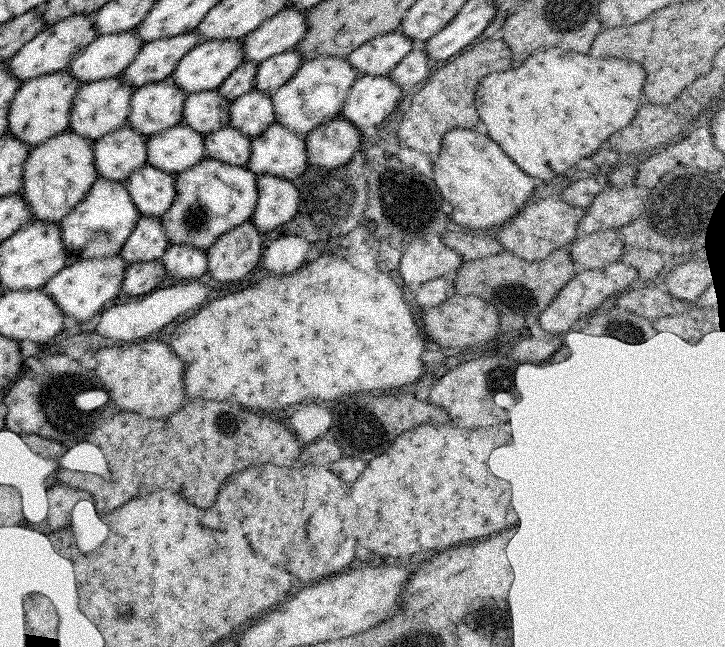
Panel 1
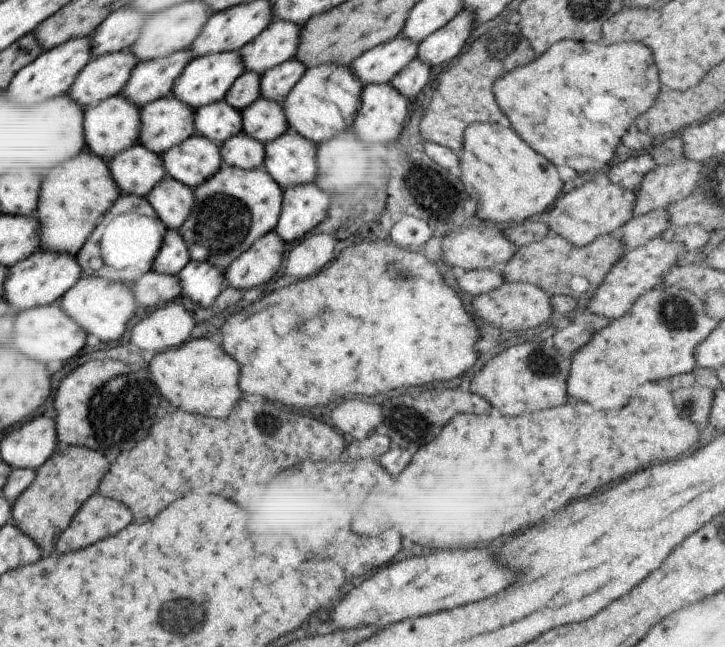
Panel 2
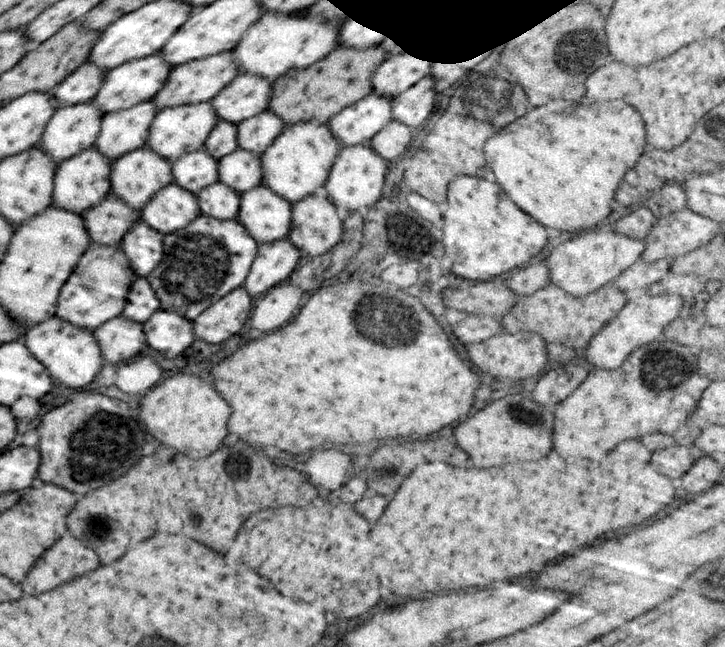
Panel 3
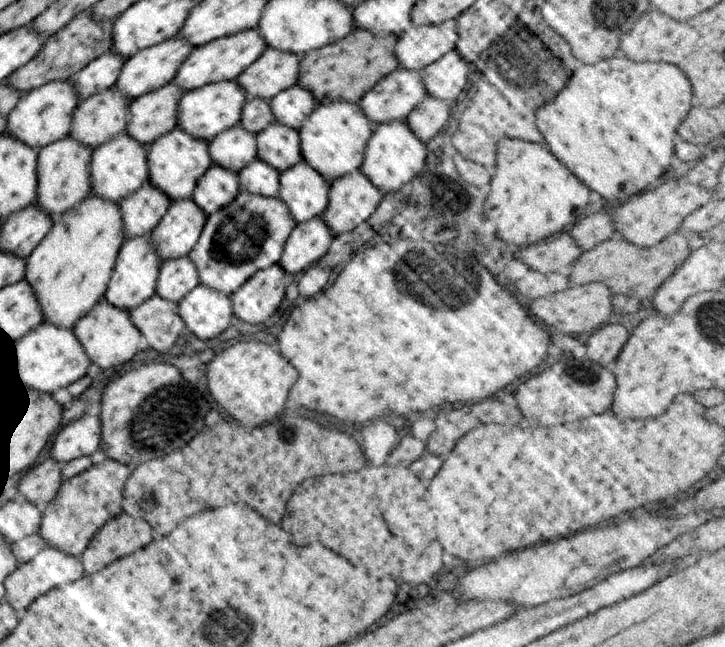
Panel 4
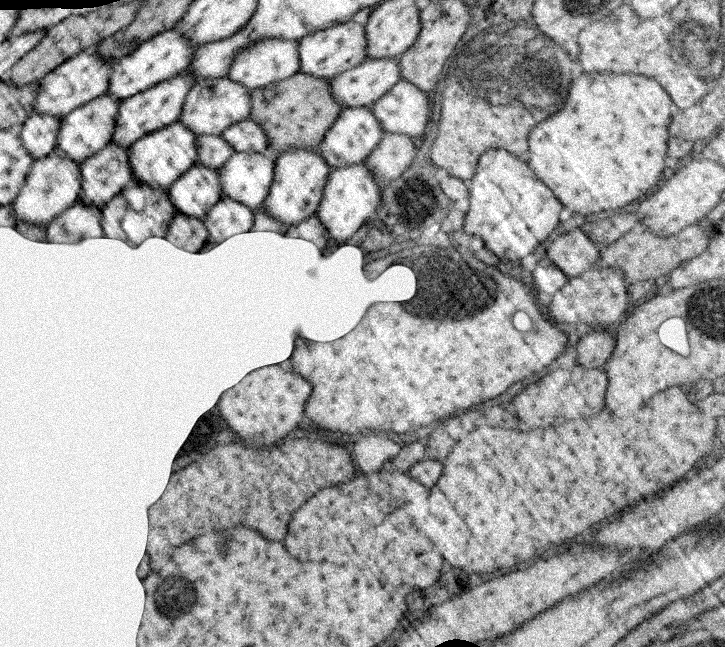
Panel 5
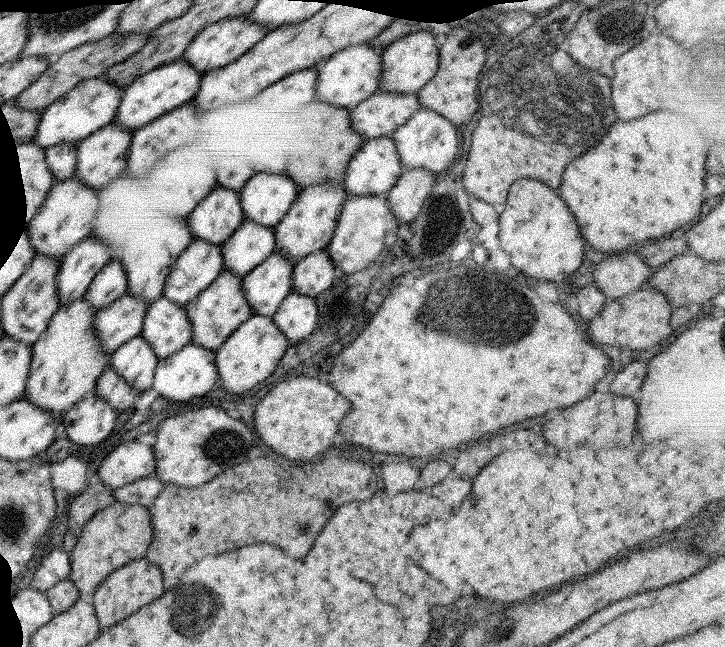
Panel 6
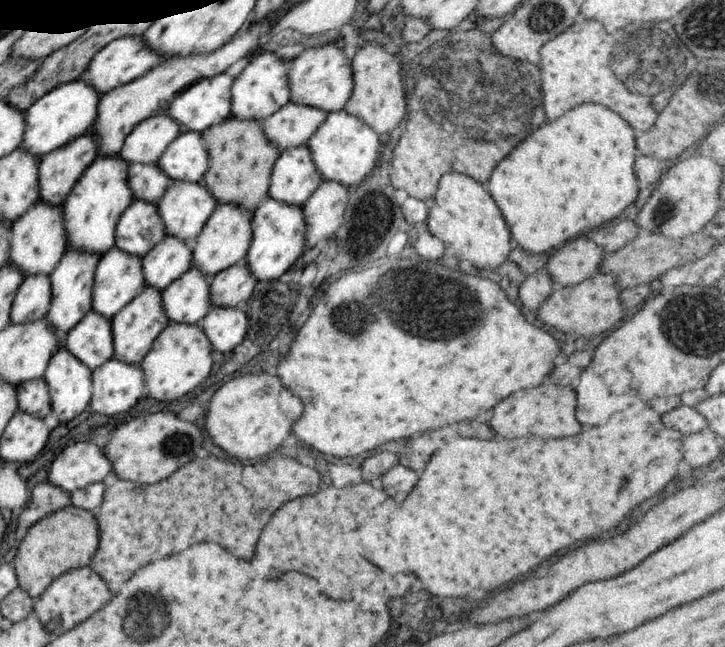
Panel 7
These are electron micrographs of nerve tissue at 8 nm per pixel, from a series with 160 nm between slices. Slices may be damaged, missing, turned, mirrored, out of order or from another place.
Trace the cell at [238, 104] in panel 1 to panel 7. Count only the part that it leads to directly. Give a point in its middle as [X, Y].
[186, 208]

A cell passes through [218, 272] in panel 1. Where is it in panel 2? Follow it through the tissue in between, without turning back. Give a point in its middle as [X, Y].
[256, 267]

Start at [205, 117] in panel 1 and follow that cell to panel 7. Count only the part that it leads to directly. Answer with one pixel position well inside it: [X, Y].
[141, 228]

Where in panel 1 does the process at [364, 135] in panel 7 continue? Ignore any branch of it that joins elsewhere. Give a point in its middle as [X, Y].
[477, 15]

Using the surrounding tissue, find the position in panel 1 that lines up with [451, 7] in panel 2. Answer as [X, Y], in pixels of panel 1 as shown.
[431, 17]

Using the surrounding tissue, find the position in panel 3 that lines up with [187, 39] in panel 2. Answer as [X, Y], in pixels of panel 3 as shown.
[176, 78]

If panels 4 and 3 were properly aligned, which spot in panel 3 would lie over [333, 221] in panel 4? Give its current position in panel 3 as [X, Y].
[282, 258]

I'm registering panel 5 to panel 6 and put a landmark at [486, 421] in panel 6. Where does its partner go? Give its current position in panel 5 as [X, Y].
[464, 399]

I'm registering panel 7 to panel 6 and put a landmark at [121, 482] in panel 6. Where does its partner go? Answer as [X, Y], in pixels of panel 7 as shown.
[60, 486]

